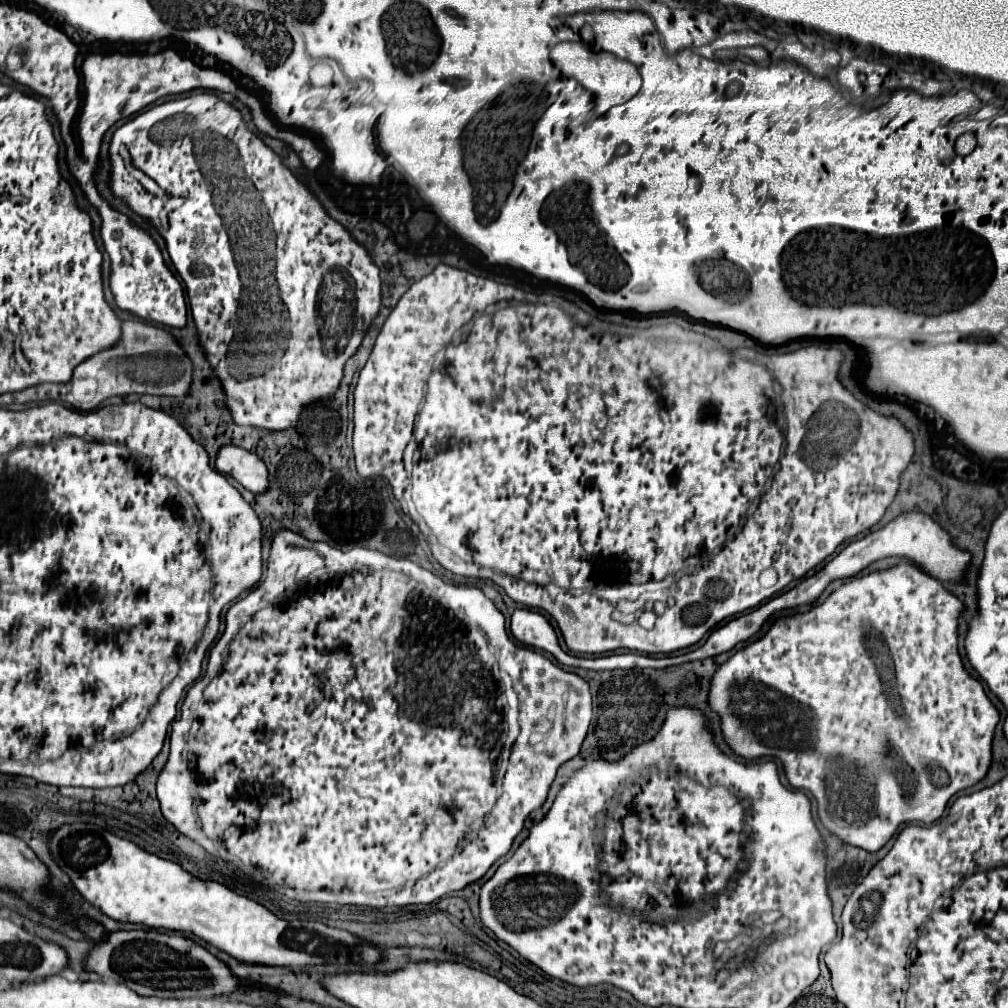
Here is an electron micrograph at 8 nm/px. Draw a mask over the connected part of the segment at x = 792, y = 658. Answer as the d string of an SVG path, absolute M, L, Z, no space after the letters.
M898 564L888 570L876 570L866 576L852 578L850 582L832 590L822 604L816 604L800 614L778 618L762 638L754 640L730 656L724 664L720 664L710 680L708 706L720 716L724 742L736 756L746 760L764 756L778 758L784 766L790 786L810 790L814 794L820 822L844 844L852 844L866 852L878 852L902 824L932 824L944 814L948 800L956 792L978 784L988 774L992 764L994 730L1000 722L998 708L990 702L980 682L966 672L958 654L958 620L964 608L966 606L956 596L948 594L948 590L938 580L924 574L914 564Z

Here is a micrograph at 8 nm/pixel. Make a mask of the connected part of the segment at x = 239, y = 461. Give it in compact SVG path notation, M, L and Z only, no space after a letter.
M224 446L218 452L216 468L254 494L268 492L268 468L254 452L238 446Z

